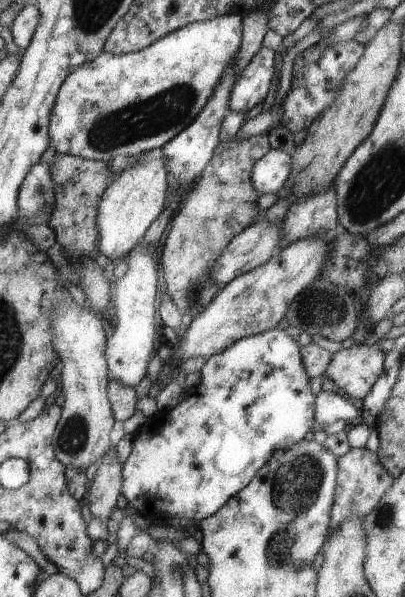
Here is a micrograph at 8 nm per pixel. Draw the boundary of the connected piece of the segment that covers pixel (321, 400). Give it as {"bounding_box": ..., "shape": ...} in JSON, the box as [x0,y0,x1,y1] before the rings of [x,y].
{"bounding_box":[316,390,361,427],"shape":[[[322,390],[316,394],[316,423],[321,427],[332,425],[339,419],[351,424],[360,415],[361,410],[356,409],[342,393]]]}

